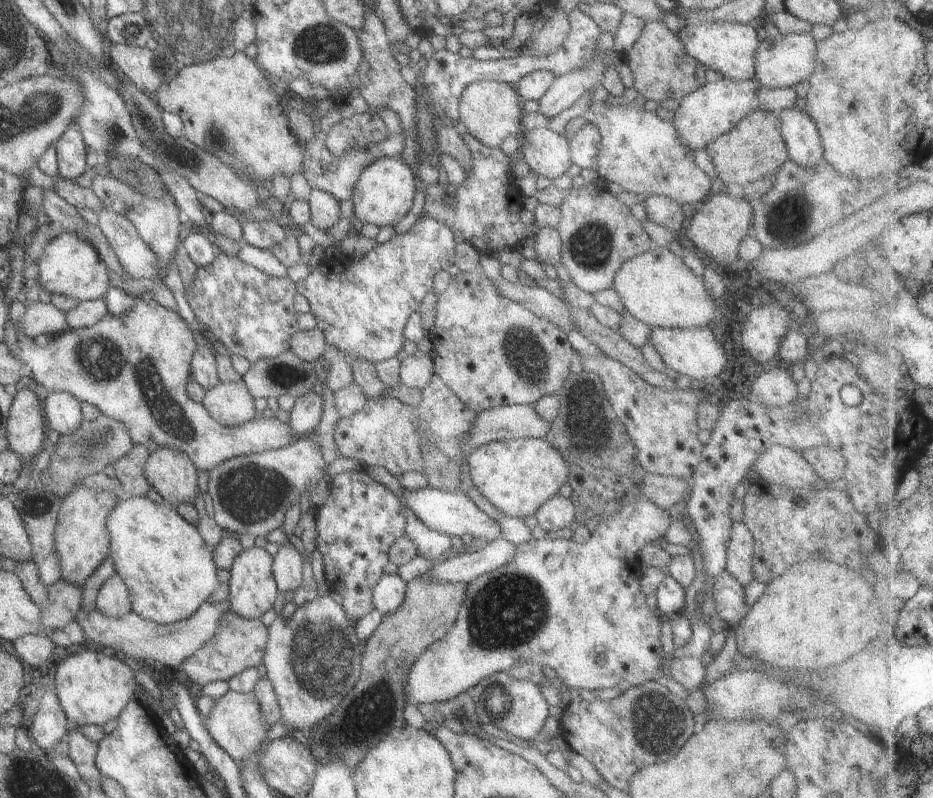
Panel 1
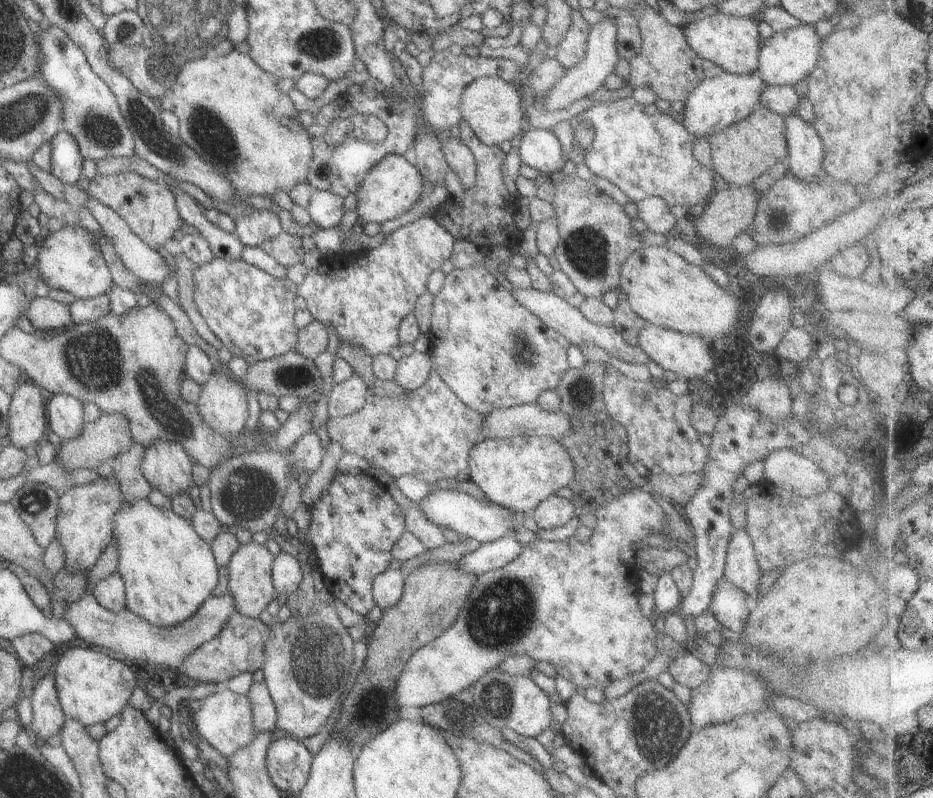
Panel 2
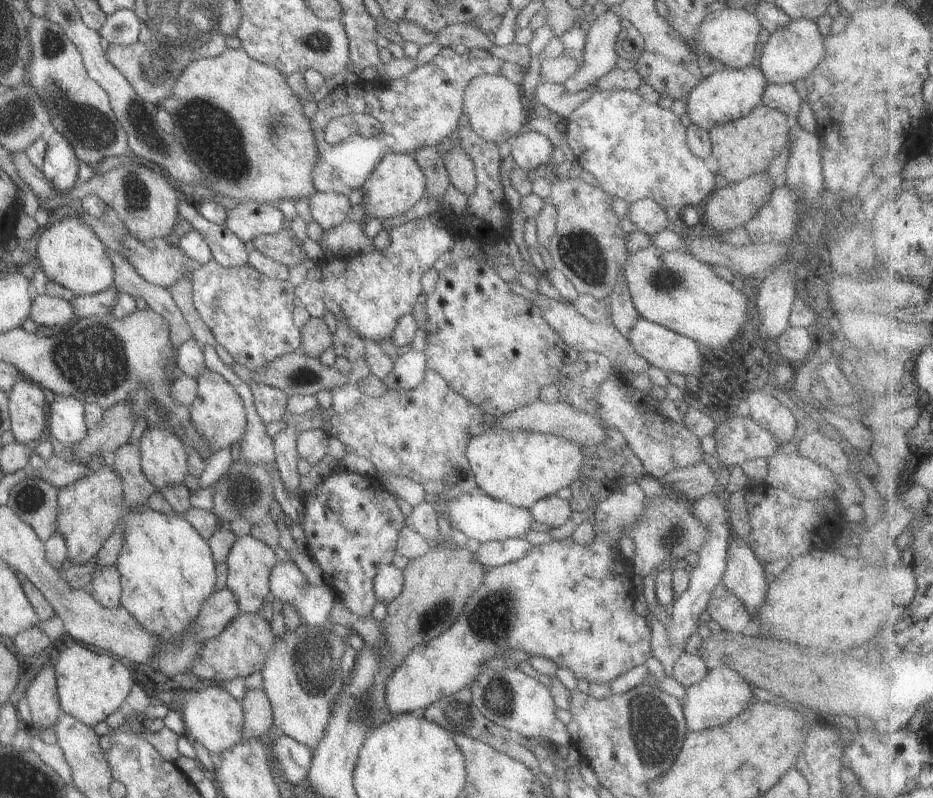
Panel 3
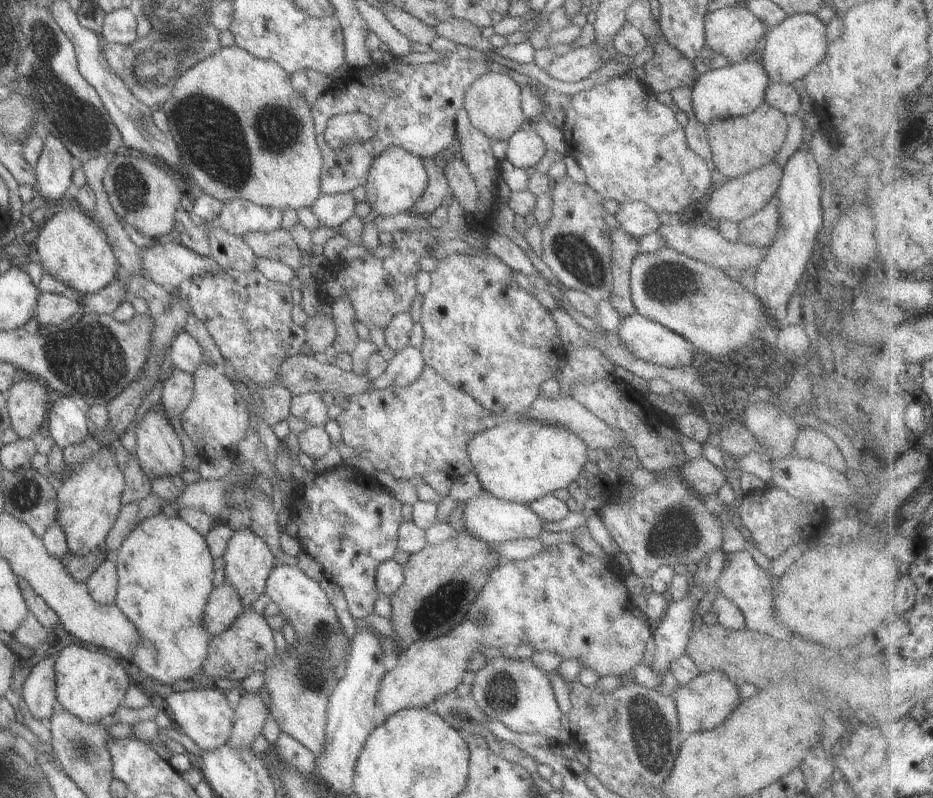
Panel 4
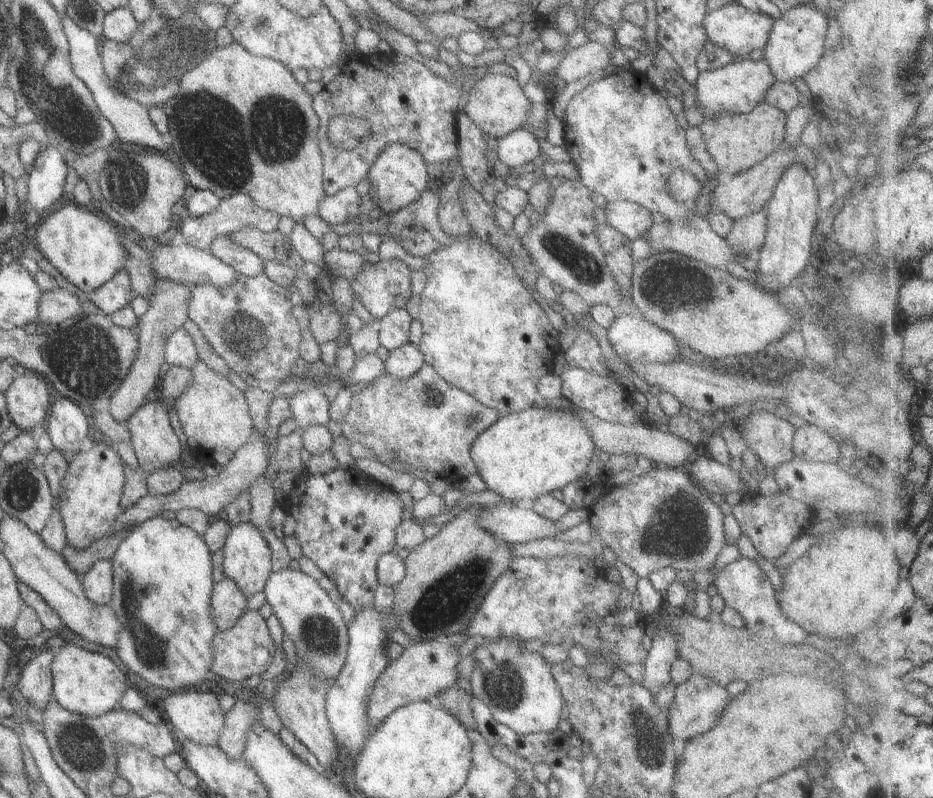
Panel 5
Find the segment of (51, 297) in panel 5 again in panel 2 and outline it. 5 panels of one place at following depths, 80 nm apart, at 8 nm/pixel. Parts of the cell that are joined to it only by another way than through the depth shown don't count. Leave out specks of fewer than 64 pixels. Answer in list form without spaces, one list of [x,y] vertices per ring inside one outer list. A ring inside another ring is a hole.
[[[34,297],[28,302],[24,314],[37,330],[57,331],[71,325],[68,305],[48,297]]]

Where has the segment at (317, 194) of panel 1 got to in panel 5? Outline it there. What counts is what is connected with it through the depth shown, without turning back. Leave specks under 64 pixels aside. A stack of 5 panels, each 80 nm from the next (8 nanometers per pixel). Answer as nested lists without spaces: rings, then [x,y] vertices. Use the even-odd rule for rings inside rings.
[[[345,187],[334,195],[325,195],[319,202],[316,215],[331,226],[351,222],[359,213],[360,196],[354,187]]]

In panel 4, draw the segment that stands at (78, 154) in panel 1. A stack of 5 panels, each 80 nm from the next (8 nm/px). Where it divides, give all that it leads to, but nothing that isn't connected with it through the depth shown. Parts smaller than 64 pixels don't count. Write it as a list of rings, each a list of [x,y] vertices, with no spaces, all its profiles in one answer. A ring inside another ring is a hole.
[[[55,136],[43,139],[41,153],[32,167],[37,195],[46,202],[57,203],[71,183],[75,160]]]

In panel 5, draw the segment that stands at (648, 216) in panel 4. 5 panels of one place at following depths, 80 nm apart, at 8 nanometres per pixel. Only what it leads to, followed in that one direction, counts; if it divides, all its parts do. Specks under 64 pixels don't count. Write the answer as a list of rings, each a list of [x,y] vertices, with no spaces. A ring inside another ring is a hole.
[[[607,201],[604,204],[605,220],[619,234],[630,241],[637,239],[653,224],[650,212],[631,201]]]

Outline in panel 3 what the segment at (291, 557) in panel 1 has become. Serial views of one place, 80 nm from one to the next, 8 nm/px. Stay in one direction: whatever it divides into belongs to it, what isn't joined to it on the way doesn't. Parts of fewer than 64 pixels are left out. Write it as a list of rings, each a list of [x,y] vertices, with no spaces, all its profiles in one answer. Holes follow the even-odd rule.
[[[277,561],[271,568],[267,586],[273,598],[279,600],[282,604],[289,604],[295,608],[299,622],[303,626],[316,628],[318,631],[323,629],[323,626],[325,626],[325,629],[330,628],[327,624],[331,622],[328,616],[335,600],[333,591],[326,585],[315,586],[310,584],[292,561]]]

